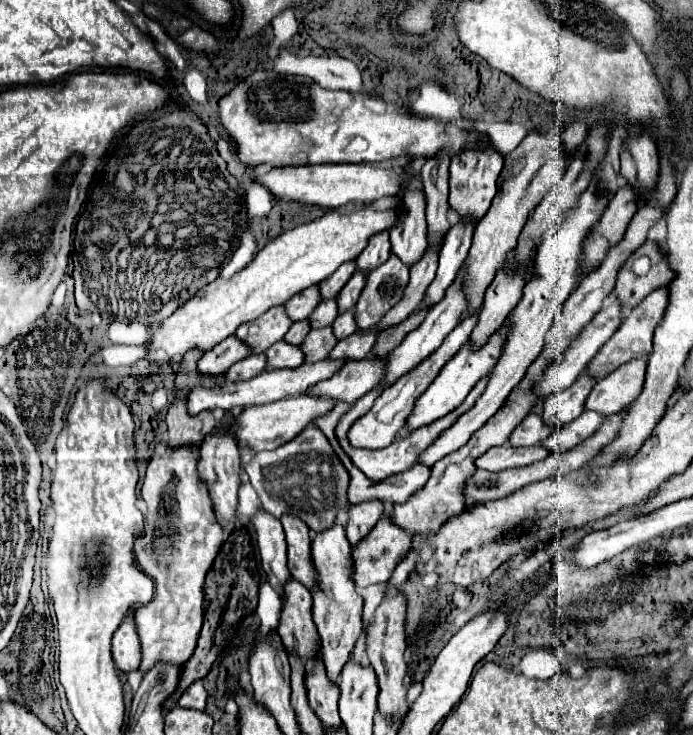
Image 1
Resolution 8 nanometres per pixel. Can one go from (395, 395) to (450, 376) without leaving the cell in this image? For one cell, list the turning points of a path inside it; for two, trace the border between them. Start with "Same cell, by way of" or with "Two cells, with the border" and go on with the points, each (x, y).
Two cells, with the border (412, 410), (416, 400), (420, 398), (428, 389), (428, 386), (438, 377), (440, 370), (443, 370), (443, 367), (452, 358), (455, 358)

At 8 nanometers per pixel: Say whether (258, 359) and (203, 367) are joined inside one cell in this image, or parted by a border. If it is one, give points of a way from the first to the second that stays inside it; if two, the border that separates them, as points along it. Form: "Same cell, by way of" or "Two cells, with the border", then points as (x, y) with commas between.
Two cells, with the border (224, 375), (224, 372), (232, 364), (247, 358), (250, 352)

